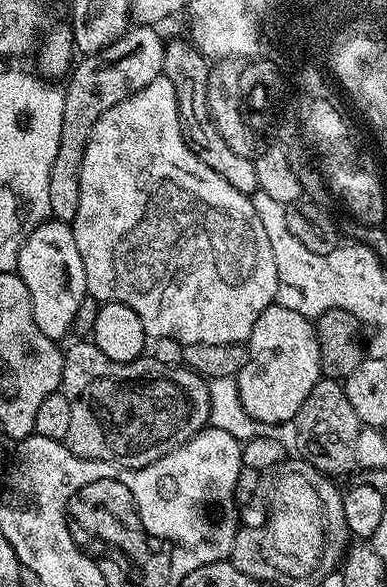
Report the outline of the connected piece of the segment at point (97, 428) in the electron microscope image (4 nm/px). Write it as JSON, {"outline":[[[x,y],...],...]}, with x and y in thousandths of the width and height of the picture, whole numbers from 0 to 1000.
{"outline":[[[194,579],[163,606],[158,668],[178,681],[181,721],[168,756],[204,780],[282,787],[331,801],[416,784],[537,724],[540,651],[483,627],[411,618],[393,606],[351,617],[282,613],[235,579]]]}

